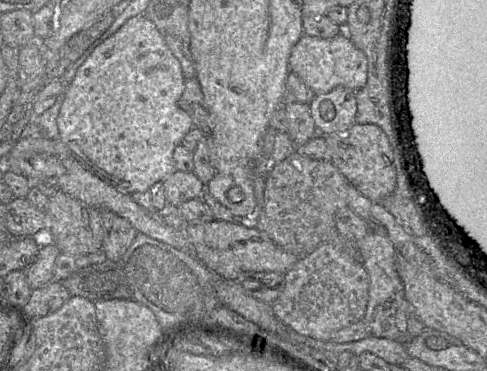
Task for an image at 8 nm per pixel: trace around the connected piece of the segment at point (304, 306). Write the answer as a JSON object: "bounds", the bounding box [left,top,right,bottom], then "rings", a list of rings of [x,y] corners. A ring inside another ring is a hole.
{"bounds":[271,243,369,340],"rings":[[[321,243],[314,251],[299,257],[284,273],[285,284],[279,297],[271,304],[276,317],[297,333],[318,340],[330,340],[337,330],[361,321],[365,315],[369,296],[369,276],[360,260],[338,250],[331,243]]]}

